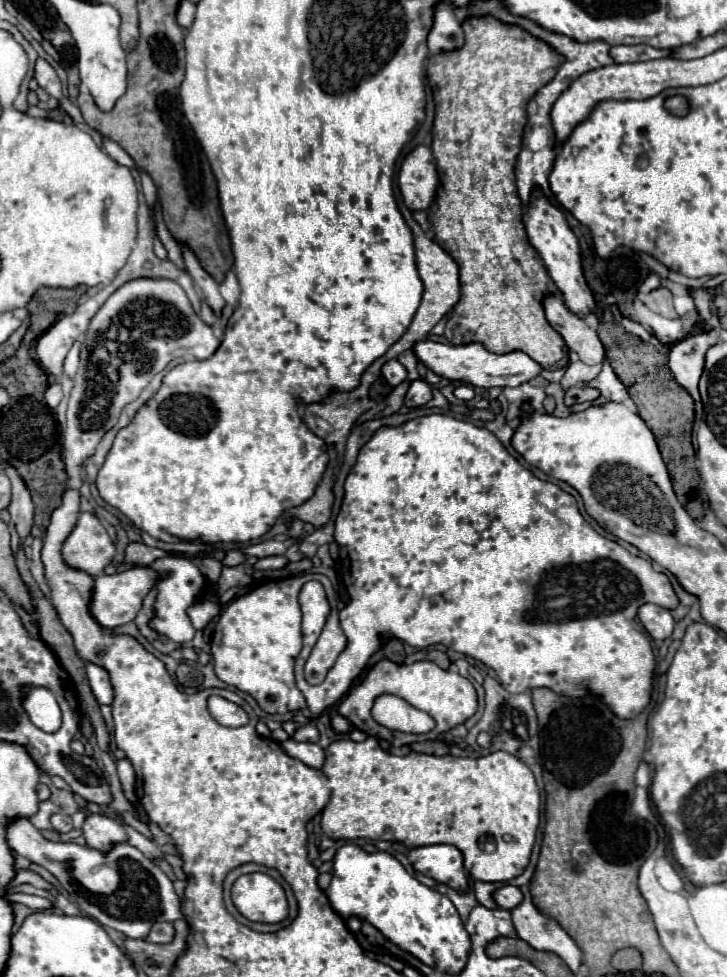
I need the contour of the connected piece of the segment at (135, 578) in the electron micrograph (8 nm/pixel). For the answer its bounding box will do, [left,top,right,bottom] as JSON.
[90,566,160,630]

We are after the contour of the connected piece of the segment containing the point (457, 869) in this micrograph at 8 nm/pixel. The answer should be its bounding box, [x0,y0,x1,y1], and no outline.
[408,844,468,890]

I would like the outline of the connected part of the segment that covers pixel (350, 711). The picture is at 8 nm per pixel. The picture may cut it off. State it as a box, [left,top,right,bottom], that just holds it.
[338,660,478,746]

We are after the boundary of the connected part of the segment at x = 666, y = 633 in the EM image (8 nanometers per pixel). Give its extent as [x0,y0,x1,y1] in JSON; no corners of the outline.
[638,604,674,640]

